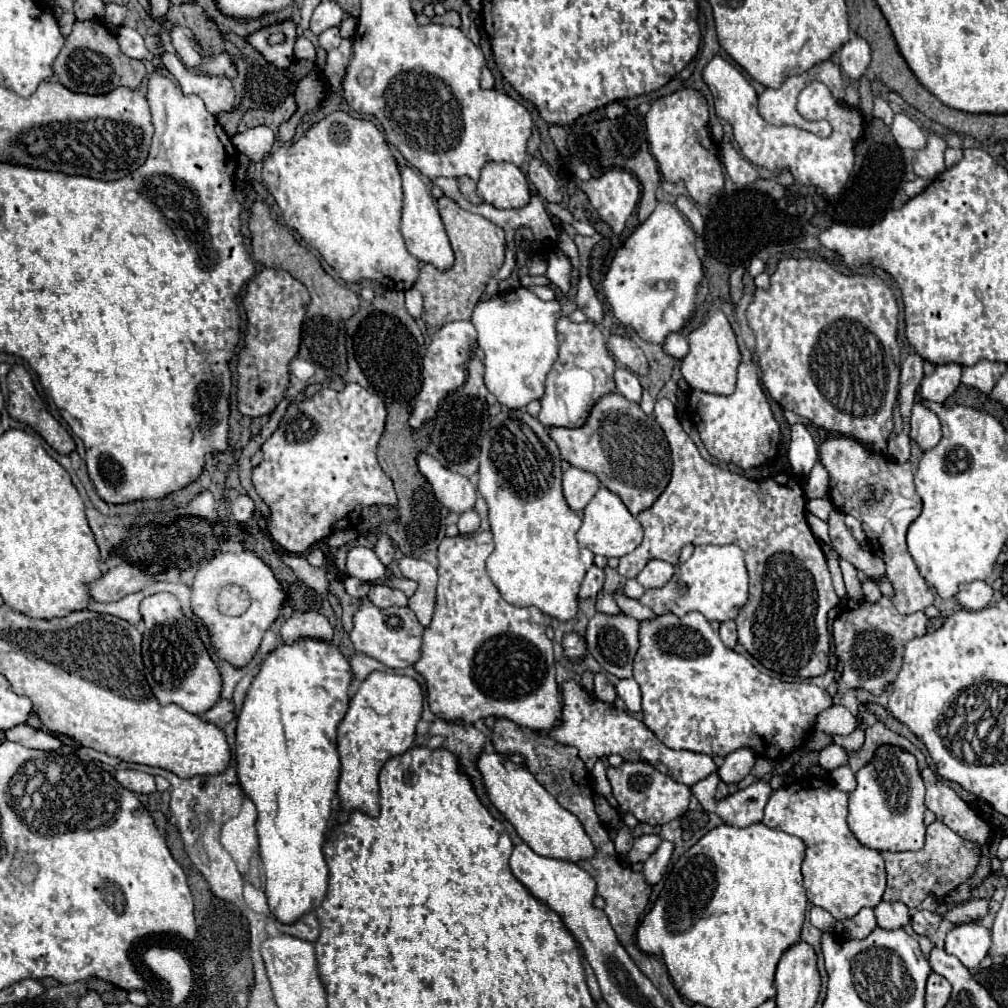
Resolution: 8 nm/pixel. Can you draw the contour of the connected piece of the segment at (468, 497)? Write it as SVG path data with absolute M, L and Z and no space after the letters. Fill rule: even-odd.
M420 453L418 455L418 469L430 481L436 499L454 513L464 513L474 509L476 503L476 489L468 481L468 477L446 469L434 457Z

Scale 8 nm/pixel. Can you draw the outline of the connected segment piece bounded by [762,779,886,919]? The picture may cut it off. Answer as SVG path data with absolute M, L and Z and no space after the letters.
M800 779L800 781L792 783L790 787L784 787L784 789L778 789L772 793L772 797L768 799L768 805L764 809L764 819L762 819L764 825L790 833L790 835L796 835L804 841L806 859L802 863L802 875L804 875L804 887L808 893L808 901L816 907L826 909L834 919L850 919L864 907L874 909L880 903L882 893L886 889L886 869L884 869L882 855L874 849L864 847L852 835L846 817L848 817L848 795L846 793L842 793L828 781Z

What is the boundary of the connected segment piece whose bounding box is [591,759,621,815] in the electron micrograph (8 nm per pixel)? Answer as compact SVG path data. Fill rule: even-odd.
M598 760L592 770L591 777L594 782L595 791L600 793L603 797L606 797L607 801L612 805L619 813L618 802L612 795L611 785L606 777L606 766L602 762L602 760Z

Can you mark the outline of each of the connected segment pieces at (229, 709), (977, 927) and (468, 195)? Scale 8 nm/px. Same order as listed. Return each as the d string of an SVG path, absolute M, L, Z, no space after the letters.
M218 701L212 709L208 709L202 719L206 723L214 723L214 725L226 725L228 721L234 719L234 707L228 701Z
M982 923L956 925L946 935L946 951L956 955L968 969L978 967L978 963L988 955L990 943L990 931Z
M458 177L458 189L466 201L470 201L474 205L482 203L482 199L476 195L476 181L472 181L470 177Z

